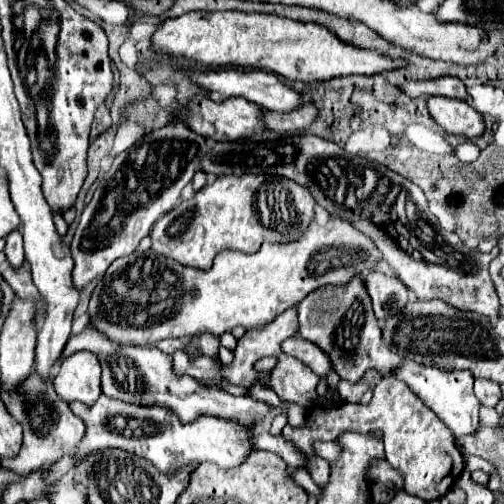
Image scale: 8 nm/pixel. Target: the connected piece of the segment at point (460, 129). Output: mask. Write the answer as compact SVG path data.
M431 96L431 98L427 98L427 106L429 106L433 120L447 134L461 134L467 138L479 138L485 132L483 116L463 100Z

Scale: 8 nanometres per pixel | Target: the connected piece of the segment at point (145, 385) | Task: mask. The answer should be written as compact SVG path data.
M87 324L79 334L67 340L67 348L63 350L61 358L67 358L81 350L95 352L95 356L99 356L99 364L103 368L103 394L105 396L117 398L123 402L143 404L143 406L149 406L149 404L167 406L173 412L177 412L183 424L195 420L199 414L209 414L209 416L221 416L221 418L235 418L239 424L253 426L269 410L265 402L259 402L251 396L231 396L215 388L203 388L191 376L177 378L173 372L171 358L159 352L157 348L135 346L135 344L115 344L107 336L101 336L99 330L91 328L91 324Z

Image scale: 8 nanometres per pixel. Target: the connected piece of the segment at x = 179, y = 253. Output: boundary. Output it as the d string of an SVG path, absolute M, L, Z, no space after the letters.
M219 176L211 186L201 188L191 200L181 202L155 222L151 232L153 252L169 256L183 266L209 270L213 258L223 250L233 248L255 254L267 238L269 242L297 240L313 218L313 206L315 200L309 190L283 176Z

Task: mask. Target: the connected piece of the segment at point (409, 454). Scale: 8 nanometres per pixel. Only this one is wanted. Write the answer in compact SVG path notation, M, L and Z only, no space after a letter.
M391 376L383 378L375 386L373 398L367 406L349 404L349 402L327 410L315 406L311 409L303 428L295 430L291 426L285 426L283 436L295 442L303 452L313 456L311 444L315 440L333 440L345 430L361 434L373 430L383 432L387 462L393 468L401 470L401 474L405 476L405 492L419 496L425 502L445 496L455 482L455 474L461 474L465 468L465 460L455 444L453 432L435 416L435 412L431 412L431 408L423 404L423 400L419 400L419 396L415 396L415 392L407 384Z

